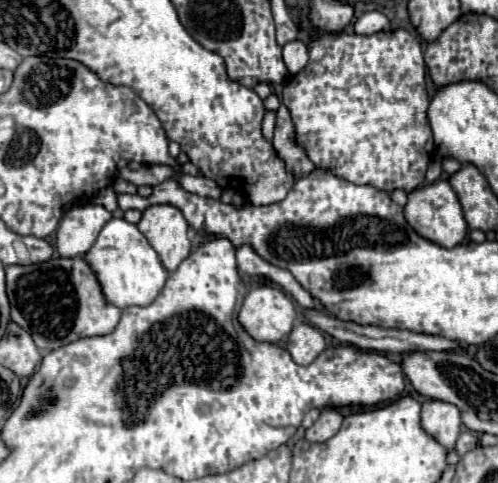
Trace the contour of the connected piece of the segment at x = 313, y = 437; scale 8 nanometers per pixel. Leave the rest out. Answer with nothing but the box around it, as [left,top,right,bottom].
[305,408,343,442]

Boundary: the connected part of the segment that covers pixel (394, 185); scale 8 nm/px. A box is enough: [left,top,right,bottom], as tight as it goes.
[283,28,435,194]

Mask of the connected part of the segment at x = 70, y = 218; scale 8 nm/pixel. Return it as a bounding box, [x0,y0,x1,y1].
[57,204,111,258]

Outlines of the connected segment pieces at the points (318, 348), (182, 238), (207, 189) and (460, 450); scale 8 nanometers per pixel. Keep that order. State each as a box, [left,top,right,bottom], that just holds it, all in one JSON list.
[[287,324,325,366],[139,204,191,272],[177,176,221,198],[455,430,477,456]]

